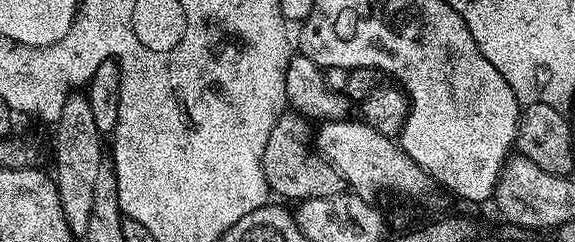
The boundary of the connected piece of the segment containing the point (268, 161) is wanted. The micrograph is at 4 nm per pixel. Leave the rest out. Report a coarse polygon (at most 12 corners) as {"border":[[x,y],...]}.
{"border":[[284,111],[261,158],[268,189],[292,202],[344,191],[313,151],[308,117]]}

